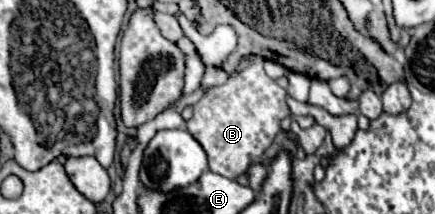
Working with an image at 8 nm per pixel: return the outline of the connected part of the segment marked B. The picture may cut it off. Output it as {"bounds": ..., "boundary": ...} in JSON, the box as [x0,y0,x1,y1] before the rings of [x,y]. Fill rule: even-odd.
{"bounds":[187,57,291,179],"boundary":[[[255,57],[255,61],[249,67],[245,67],[243,71],[239,71],[237,75],[231,75],[223,85],[205,91],[201,101],[197,101],[193,105],[193,117],[191,117],[191,121],[187,121],[187,129],[205,149],[205,153],[209,157],[209,169],[213,173],[219,173],[219,175],[229,177],[229,179],[237,179],[241,173],[245,173],[245,169],[255,159],[259,159],[263,155],[263,151],[271,145],[273,137],[279,133],[281,121],[291,115],[289,107],[285,103],[285,95],[287,95],[285,89],[281,89],[265,73],[263,59],[259,59],[259,57]]]}

